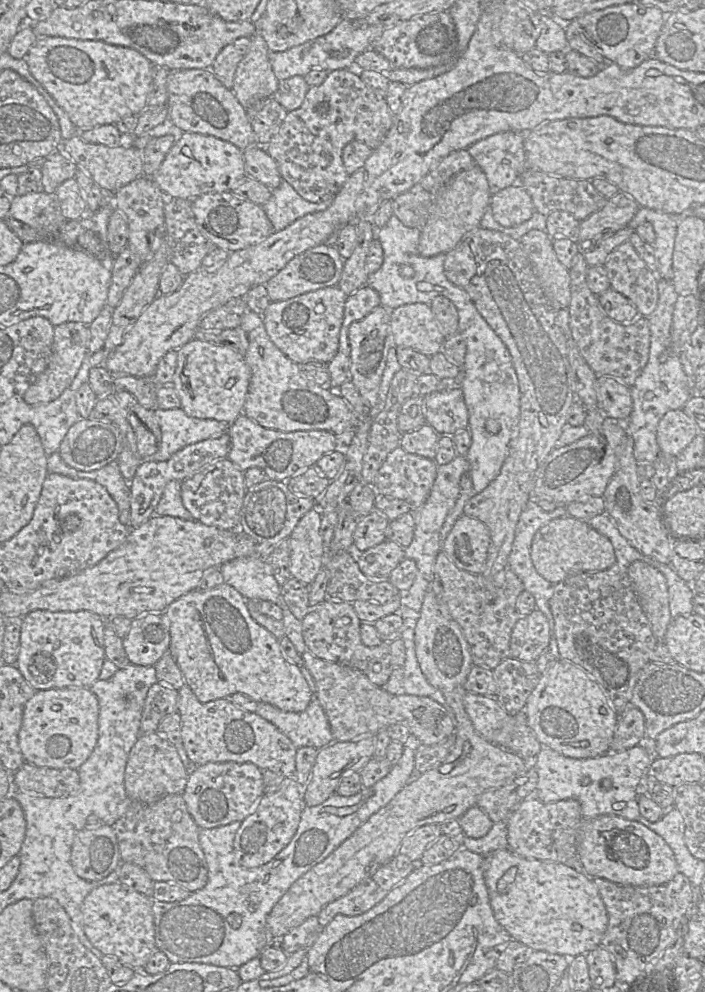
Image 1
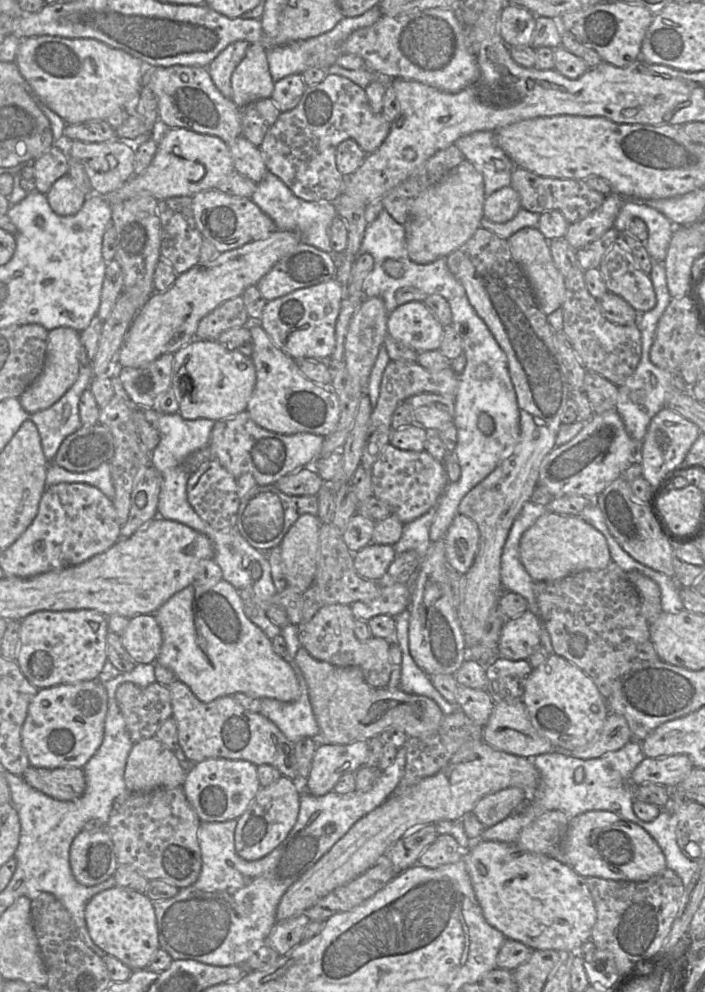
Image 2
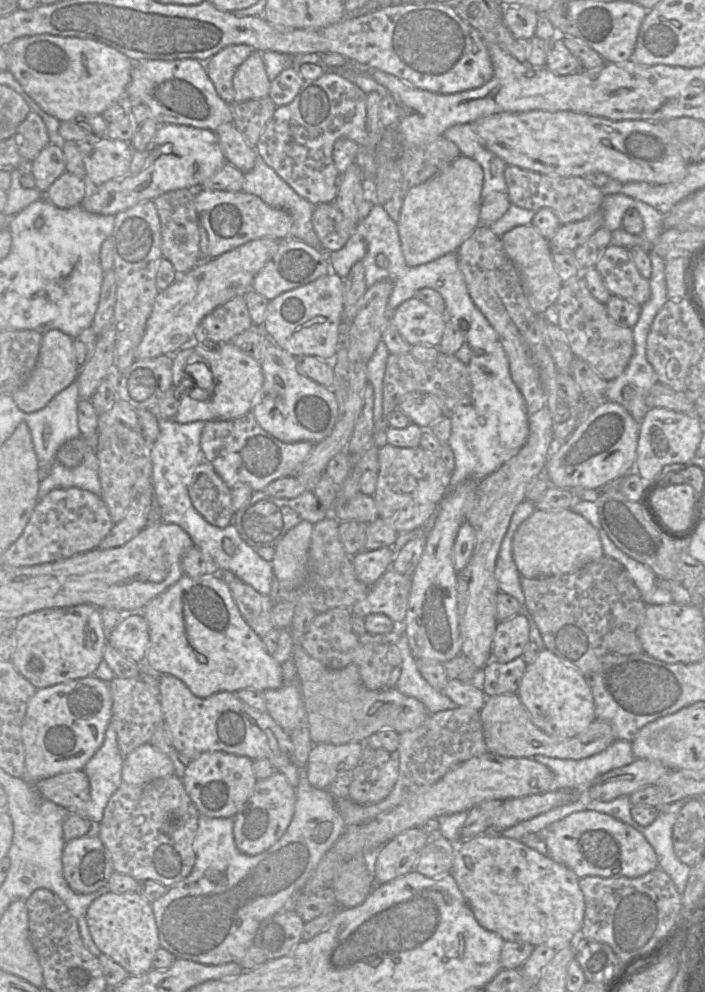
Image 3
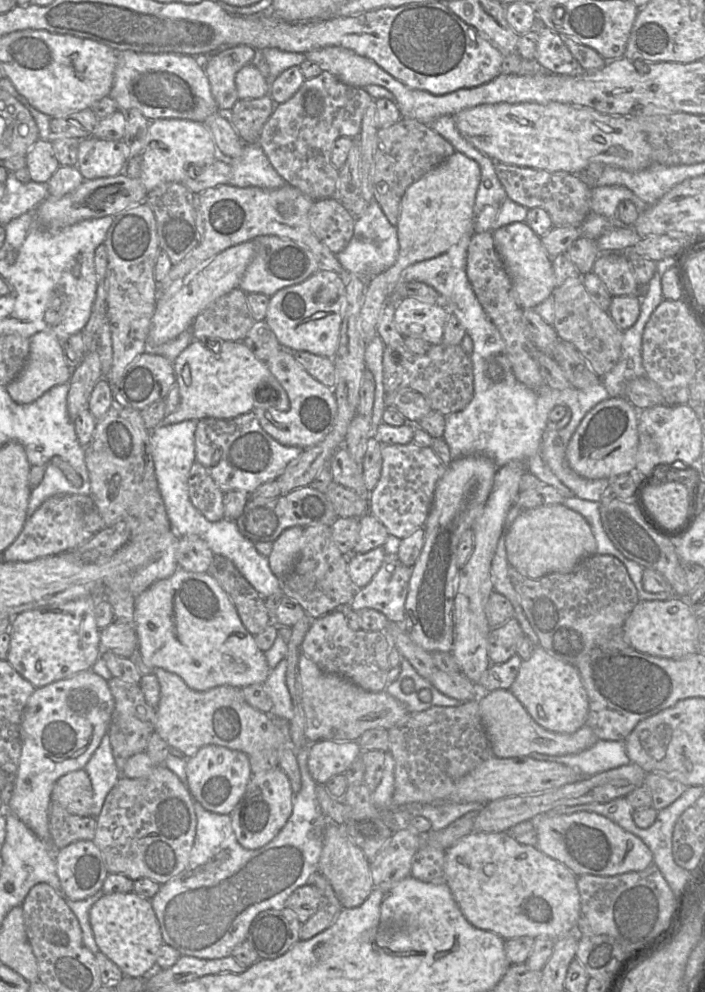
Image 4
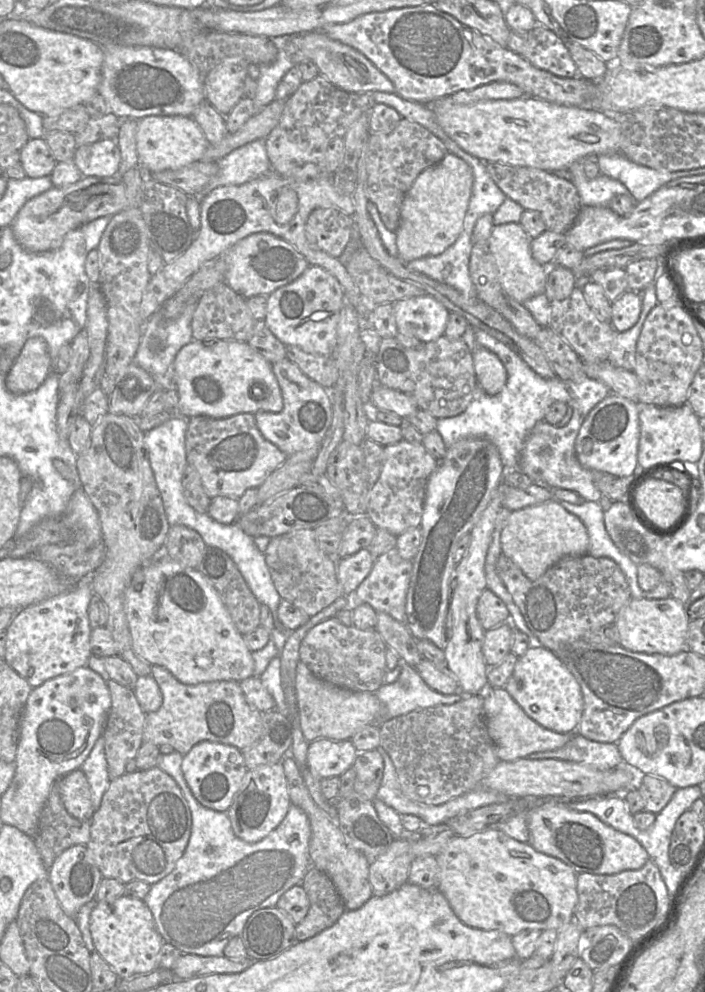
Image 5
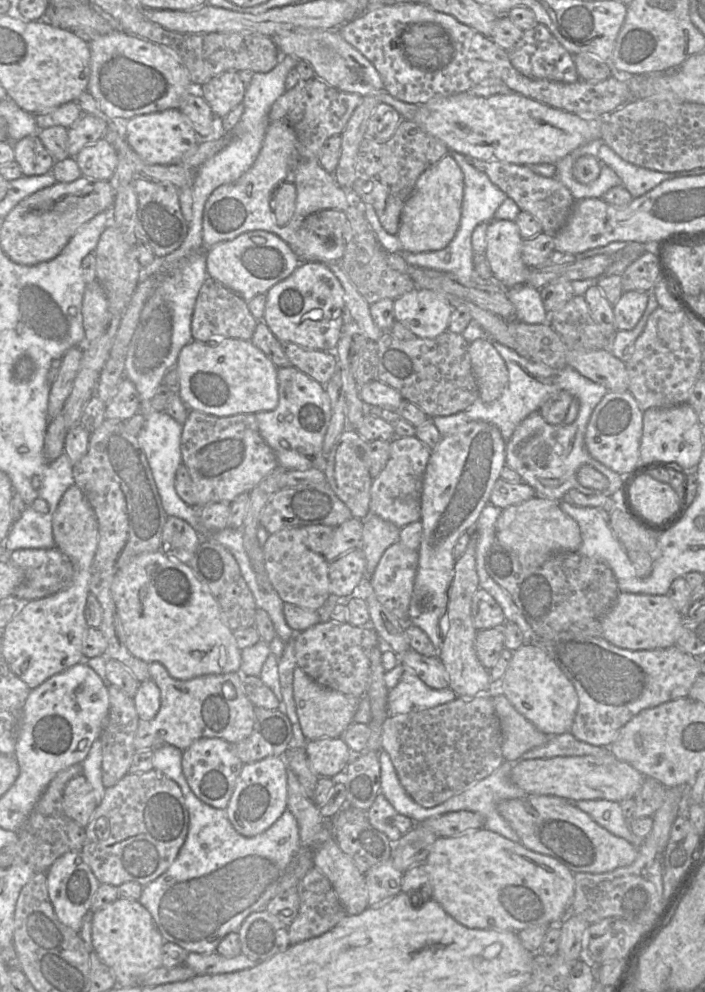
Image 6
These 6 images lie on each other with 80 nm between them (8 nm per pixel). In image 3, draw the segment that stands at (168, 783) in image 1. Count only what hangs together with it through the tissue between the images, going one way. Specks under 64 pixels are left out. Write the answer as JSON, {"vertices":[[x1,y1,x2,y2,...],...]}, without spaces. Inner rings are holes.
{"vertices":[[145,743,134,749,124,759,122,782,140,785,149,781,174,775,174,765,169,756]]}

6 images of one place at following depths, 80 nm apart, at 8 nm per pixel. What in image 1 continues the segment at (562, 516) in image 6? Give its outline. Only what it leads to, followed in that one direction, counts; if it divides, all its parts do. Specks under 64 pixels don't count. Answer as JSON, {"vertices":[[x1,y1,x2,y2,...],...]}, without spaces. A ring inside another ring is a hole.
{"vertices":[[570,515,553,519,536,532,530,556,536,571,552,584,573,574,603,571,616,563,611,542,585,521]]}

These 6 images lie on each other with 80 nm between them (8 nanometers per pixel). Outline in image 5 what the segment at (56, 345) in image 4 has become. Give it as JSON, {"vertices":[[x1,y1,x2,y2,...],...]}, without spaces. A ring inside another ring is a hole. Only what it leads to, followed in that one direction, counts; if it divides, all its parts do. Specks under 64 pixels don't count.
{"vertices":[[41,337,29,338,6,374,8,391,20,395,36,390,52,371,48,346]]}

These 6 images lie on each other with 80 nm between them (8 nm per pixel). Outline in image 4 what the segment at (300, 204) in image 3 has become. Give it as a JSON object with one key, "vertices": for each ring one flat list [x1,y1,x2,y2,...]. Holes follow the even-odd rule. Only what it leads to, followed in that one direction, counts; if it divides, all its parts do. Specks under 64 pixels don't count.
{"vertices":[[258,143,245,144,242,155,228,161,232,168,229,185,277,189,286,184]]}

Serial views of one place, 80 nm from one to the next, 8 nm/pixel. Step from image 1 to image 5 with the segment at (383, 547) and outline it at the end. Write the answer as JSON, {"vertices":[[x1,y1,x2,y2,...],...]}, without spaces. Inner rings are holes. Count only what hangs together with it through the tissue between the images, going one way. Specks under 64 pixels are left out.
{"vertices":[[367,548,353,555,337,559,337,578,344,595,349,595,357,589,371,572,375,558]]}

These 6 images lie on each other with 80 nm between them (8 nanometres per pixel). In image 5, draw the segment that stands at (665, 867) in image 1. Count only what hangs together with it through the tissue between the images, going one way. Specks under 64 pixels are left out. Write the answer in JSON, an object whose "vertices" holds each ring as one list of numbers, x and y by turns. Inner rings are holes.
{"vertices":[[546,799,525,813,530,833,529,843,539,852,560,859,574,871,598,875,617,874,642,868,650,859,645,848,632,836,602,822,590,812,567,807,565,799]]}

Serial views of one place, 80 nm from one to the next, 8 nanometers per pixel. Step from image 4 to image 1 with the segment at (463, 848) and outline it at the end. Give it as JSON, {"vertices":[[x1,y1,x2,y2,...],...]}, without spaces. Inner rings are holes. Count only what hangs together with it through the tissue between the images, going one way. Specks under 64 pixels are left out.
{"vertices":[[503,848,484,855,484,879,494,917,512,939,568,959,600,945,608,914,593,881,575,868,524,858]]}

